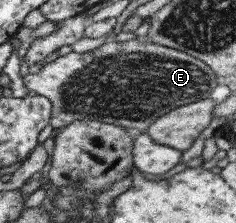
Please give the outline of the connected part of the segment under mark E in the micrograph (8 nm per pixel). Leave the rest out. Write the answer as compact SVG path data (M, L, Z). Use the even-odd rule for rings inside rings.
M136 39L128 41L106 41L89 52L69 52L64 56L57 56L36 72L27 73L22 83L28 91L42 96L50 101L49 124L53 129L59 129L72 121L98 121L104 124L122 126L128 130L144 132L147 126L164 114L190 102L210 98L216 84L215 74L197 58L182 51L166 48L154 43L144 43Z

